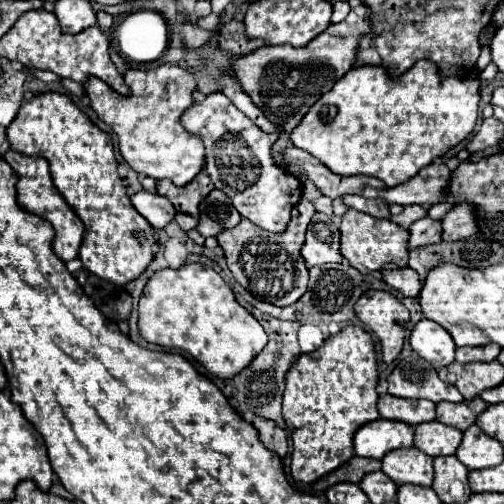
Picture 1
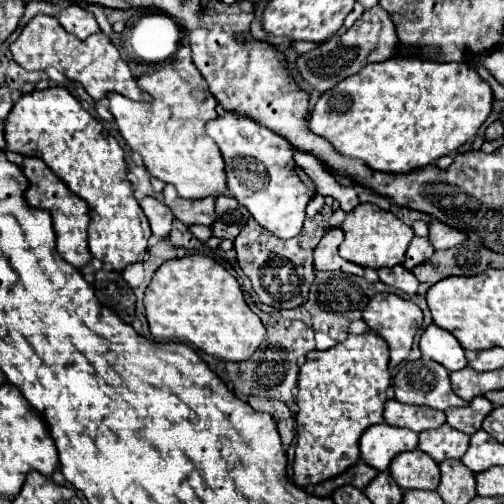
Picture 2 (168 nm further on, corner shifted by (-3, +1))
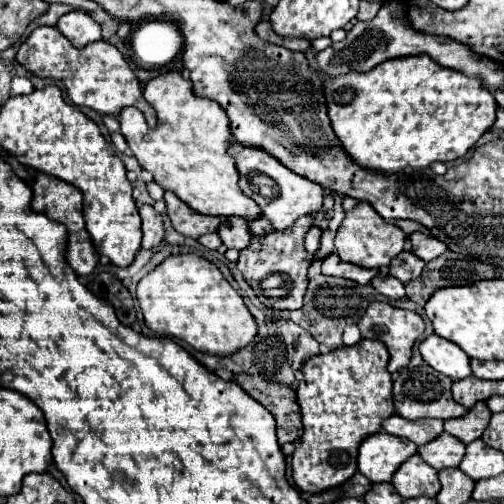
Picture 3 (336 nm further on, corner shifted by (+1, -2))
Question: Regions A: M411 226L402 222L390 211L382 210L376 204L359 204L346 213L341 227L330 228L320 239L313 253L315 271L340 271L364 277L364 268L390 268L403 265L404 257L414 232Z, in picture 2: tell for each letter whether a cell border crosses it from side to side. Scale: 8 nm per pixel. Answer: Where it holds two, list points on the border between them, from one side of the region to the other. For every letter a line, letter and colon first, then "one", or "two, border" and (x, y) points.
A: two, border (341, 227), (343, 235), (342, 241), (338, 246), (338, 253), (345, 259), (364, 267)

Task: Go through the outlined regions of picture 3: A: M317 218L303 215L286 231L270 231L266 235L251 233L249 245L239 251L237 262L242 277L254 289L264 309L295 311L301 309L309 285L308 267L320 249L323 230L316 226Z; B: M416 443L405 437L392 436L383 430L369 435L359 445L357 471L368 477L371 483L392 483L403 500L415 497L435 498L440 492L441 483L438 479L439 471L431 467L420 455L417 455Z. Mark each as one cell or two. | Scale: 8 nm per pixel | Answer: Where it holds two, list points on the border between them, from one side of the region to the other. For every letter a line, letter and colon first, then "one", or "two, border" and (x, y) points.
A: two, border (315, 225), (307, 232), (304, 238), (304, 246), (314, 254)
B: two, border (416, 454), (412, 454), (391, 475), (389, 482)

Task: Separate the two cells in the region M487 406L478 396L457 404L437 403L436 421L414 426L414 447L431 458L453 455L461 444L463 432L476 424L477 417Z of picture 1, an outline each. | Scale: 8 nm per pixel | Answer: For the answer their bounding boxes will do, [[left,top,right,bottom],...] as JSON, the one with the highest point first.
[[436,396,487,432],[414,420,463,458]]

